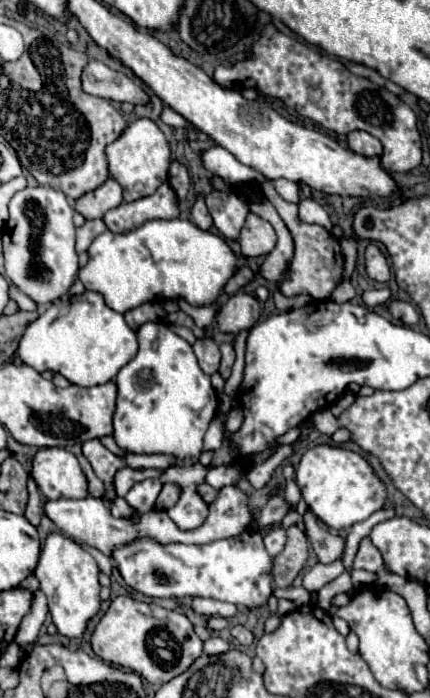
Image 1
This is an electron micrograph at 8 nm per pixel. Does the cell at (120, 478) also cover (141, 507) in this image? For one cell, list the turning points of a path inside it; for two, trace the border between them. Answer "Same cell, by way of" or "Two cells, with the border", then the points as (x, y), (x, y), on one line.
Two cells, with the border (124, 498), (135, 483), (145, 479), (159, 478)

